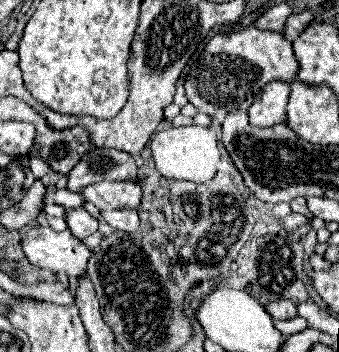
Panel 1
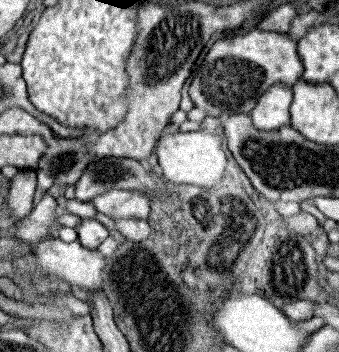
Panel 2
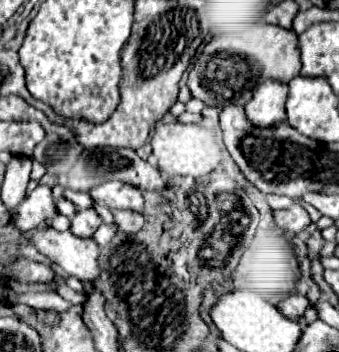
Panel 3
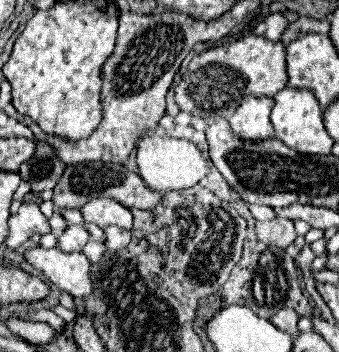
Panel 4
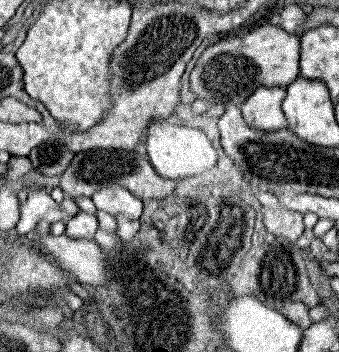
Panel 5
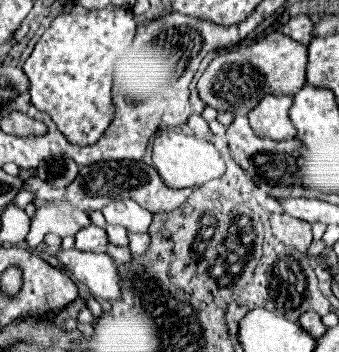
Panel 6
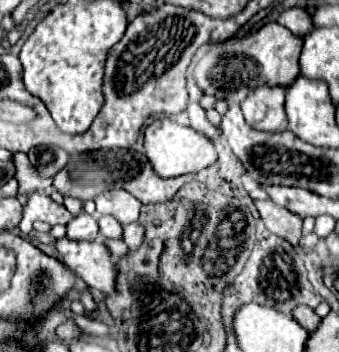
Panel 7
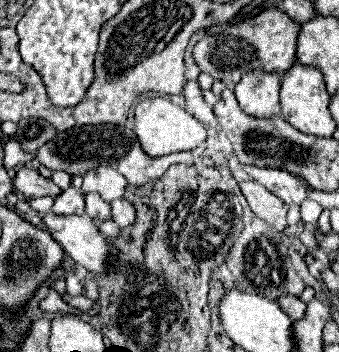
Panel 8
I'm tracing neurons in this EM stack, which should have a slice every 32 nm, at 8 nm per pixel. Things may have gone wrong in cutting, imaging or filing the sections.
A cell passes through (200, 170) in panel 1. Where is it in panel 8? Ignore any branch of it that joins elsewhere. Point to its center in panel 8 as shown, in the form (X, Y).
(163, 129)

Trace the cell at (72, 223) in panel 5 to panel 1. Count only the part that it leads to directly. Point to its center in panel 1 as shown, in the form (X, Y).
(81, 224)

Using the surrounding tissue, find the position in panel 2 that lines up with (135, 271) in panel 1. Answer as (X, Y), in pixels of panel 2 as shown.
(147, 278)

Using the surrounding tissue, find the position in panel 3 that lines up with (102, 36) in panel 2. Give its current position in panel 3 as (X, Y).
(101, 25)

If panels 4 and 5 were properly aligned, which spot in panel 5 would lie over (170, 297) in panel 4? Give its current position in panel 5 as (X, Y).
(178, 286)

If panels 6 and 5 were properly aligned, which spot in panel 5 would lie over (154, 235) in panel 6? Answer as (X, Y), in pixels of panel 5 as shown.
(145, 224)

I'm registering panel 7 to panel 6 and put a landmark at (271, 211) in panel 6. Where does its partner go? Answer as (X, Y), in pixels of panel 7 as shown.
(262, 202)

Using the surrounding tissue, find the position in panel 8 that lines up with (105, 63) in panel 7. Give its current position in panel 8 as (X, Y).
(100, 39)

